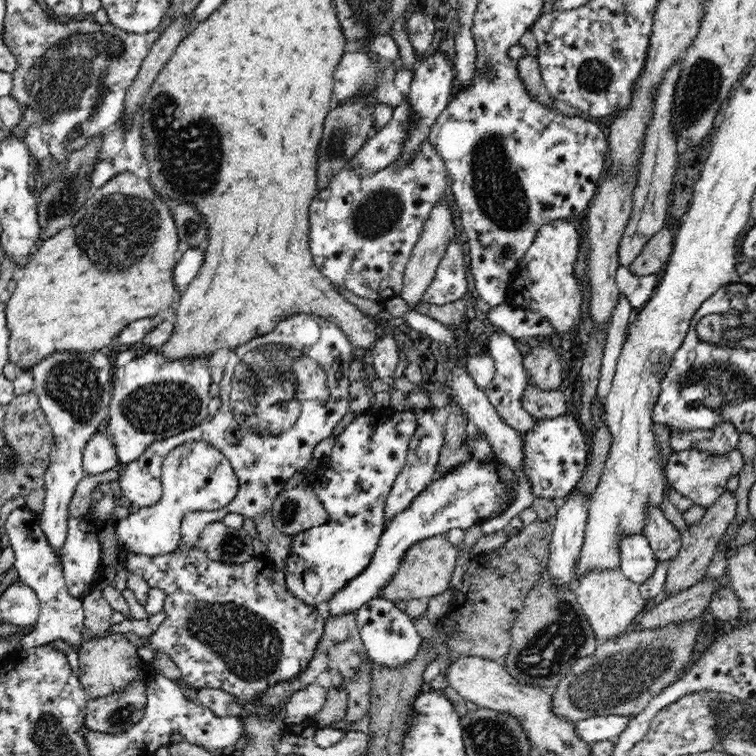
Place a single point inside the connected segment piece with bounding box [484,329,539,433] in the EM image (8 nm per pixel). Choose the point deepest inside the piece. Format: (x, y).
(505, 390)

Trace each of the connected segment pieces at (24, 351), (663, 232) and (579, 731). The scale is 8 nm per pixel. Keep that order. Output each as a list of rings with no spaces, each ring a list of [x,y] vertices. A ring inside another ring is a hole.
[[[130,172],[120,173],[104,186],[94,188],[83,208],[72,217],[70,226],[40,242],[30,262],[16,277],[5,309],[9,330],[8,362],[24,372],[32,372],[34,366],[52,354],[106,352],[112,350],[118,335],[132,322],[169,312],[176,292],[172,274],[178,234],[172,214],[164,210],[168,208],[152,192],[150,182]]]
[[[661,228],[647,242],[642,252],[629,266],[630,272],[636,276],[648,276],[660,272],[668,262],[672,252],[674,234],[668,228]]]
[[[618,715],[592,716],[574,724],[574,731],[576,737],[588,745],[605,740],[616,740],[627,727],[629,719]]]

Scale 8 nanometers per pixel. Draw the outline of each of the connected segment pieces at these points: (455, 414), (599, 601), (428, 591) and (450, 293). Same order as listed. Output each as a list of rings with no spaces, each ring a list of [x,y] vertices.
[[[448,394],[448,405],[446,408],[446,414],[443,416],[444,444],[440,452],[437,474],[452,470],[454,466],[458,466],[458,464],[473,458],[467,448],[463,448],[467,440],[469,418],[460,408],[459,403],[453,400],[451,394]]]
[[[590,568],[586,574],[579,576],[576,583],[576,588],[571,590],[572,594],[578,599],[598,640],[621,635],[628,630],[634,618],[643,613],[645,598],[640,593],[639,584],[626,578],[619,568]]]
[[[436,535],[415,542],[404,552],[398,570],[394,572],[390,582],[386,582],[380,597],[394,602],[433,597],[441,594],[450,588],[450,578],[454,574],[454,566],[456,566],[459,554],[460,550],[448,541],[447,536],[438,537]]]
[[[453,238],[447,245],[444,256],[435,272],[434,280],[423,294],[423,301],[428,304],[441,306],[461,299],[470,291],[466,274],[468,264],[464,262],[466,256],[462,251],[460,240]]]

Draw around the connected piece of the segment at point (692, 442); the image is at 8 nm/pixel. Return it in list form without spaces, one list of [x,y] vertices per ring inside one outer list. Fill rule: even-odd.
[[[722,423],[709,431],[674,433],[669,441],[675,452],[698,450],[712,457],[723,457],[737,449],[739,434],[733,423]]]

